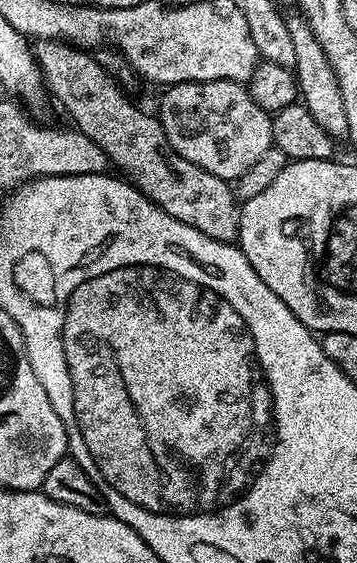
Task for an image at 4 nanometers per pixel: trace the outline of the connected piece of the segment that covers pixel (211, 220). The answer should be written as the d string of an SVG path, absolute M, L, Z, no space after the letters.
M37 40L35 44L31 46L32 56L36 59L36 65L40 68L40 75L44 78L44 87L49 94L53 93L56 96L56 101L65 109L66 112L72 116L71 124L75 128L79 129L80 132L87 135L90 140L94 143L98 143L100 150L108 156L109 162L113 166L117 165L121 169L119 172L123 174L125 178L131 184L135 185L137 189L140 190L144 196L149 197L151 201L162 211L166 211L166 215L170 215L174 219L178 219L182 223L187 225L193 225L198 231L202 231L202 235L210 235L214 239L219 241L230 241L235 242L237 240L240 231L240 214L238 212L238 198L234 192L233 186L229 184L227 180L219 178L218 175L212 175L210 171L203 170L202 167L195 166L194 163L190 163L189 159L184 159L179 156L179 154L173 152L170 143L167 141L166 131L160 125L160 119L158 116L151 113L143 113L134 102L130 101L123 93L122 90L118 89L114 82L112 82L112 77L95 61L93 54L87 49L78 49L74 45L67 44L63 41L42 41Z

